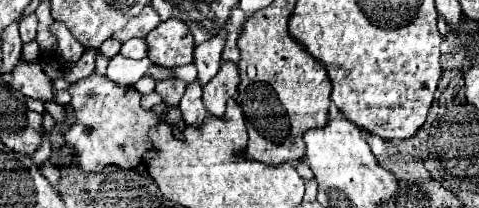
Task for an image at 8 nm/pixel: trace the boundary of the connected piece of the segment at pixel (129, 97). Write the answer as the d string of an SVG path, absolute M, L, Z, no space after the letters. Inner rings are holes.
M97 72L71 84L67 92L71 94L69 108L75 122L65 132L65 140L77 150L77 164L85 172L101 172L109 164L135 168L141 162L143 152L151 148L147 130L159 122L159 116L153 110L139 104L141 94L133 90L133 86L119 86Z

